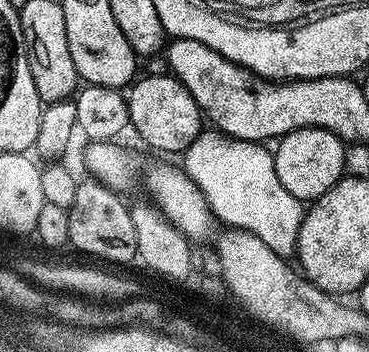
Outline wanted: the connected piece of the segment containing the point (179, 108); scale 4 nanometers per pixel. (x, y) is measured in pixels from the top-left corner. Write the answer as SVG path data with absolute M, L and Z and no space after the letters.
M143 75L130 86L126 94L129 107L130 128L151 149L159 153L186 153L205 126L205 118L189 91L173 75Z

